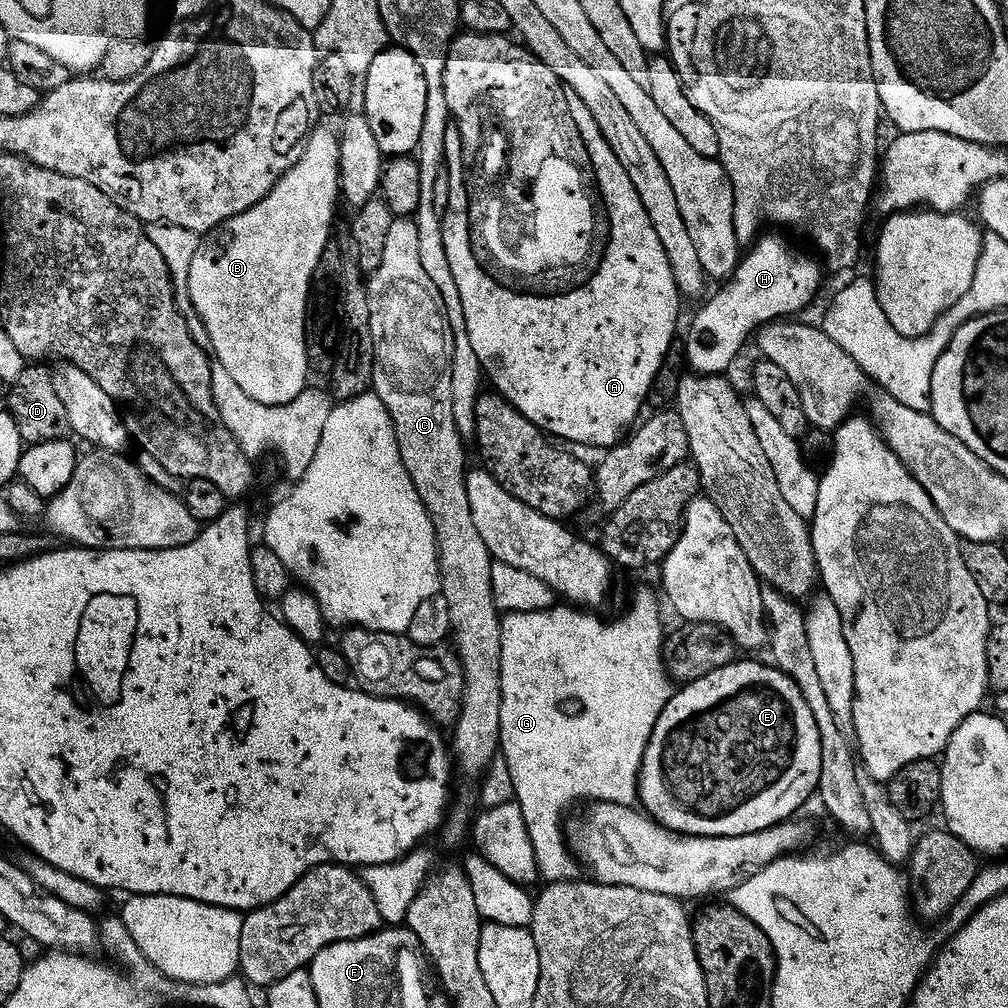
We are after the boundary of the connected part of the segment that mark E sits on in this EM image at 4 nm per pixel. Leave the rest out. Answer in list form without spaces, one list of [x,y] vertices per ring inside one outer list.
[[[737,658],[718,670],[710,670],[710,674],[702,678],[687,681],[673,691],[662,714],[658,714],[658,722],[654,722],[654,730],[644,747],[638,777],[638,800],[641,805],[644,803],[643,811],[670,832],[685,836],[737,836],[783,824],[785,820],[795,817],[795,812],[816,792],[820,773],[821,738],[814,714],[810,714],[810,706],[806,706],[806,698],[802,698],[796,683],[771,663],[759,664],[756,660]]]

